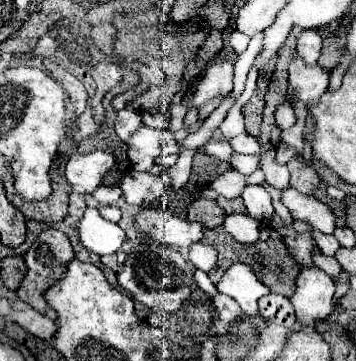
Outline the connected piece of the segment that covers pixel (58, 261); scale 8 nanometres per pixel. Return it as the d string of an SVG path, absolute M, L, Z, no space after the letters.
M47 229L47 231L43 231L43 233L33 241L31 249L25 253L27 273L25 273L23 281L21 281L21 287L17 289L17 297L19 297L21 301L29 303L35 311L47 315L49 319L55 319L57 313L55 313L49 305L45 305L47 301L43 299L43 289L49 287L49 283L51 283L53 279L59 279L59 277L61 277L61 273L63 273L63 265L65 265L67 261L71 261L73 257L75 257L73 247L71 247L69 239L67 239L61 231L57 231L57 229Z

